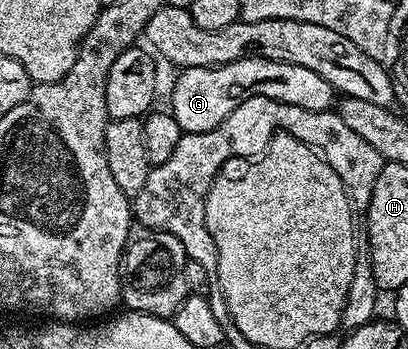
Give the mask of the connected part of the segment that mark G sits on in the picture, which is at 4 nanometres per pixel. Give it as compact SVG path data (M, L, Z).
M247 57L237 59L231 63L221 63L219 67L183 67L177 72L178 80L170 91L170 104L168 110L176 117L183 133L208 133L224 121L246 99L252 97L268 97L279 99L281 103L288 105L300 105L300 109L312 109L313 111L328 111L335 106L336 92L320 73L312 73L312 69L304 69L304 65L292 65L282 63L279 59L264 59L261 57Z

